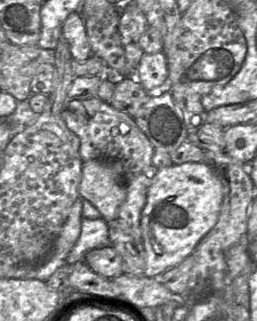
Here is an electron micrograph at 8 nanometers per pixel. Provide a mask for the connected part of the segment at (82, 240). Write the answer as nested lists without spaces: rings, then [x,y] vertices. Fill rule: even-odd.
[[[82,217],[79,237],[65,262],[73,265],[78,261],[82,261],[88,251],[105,246],[110,246],[107,222],[103,218],[88,219]]]

